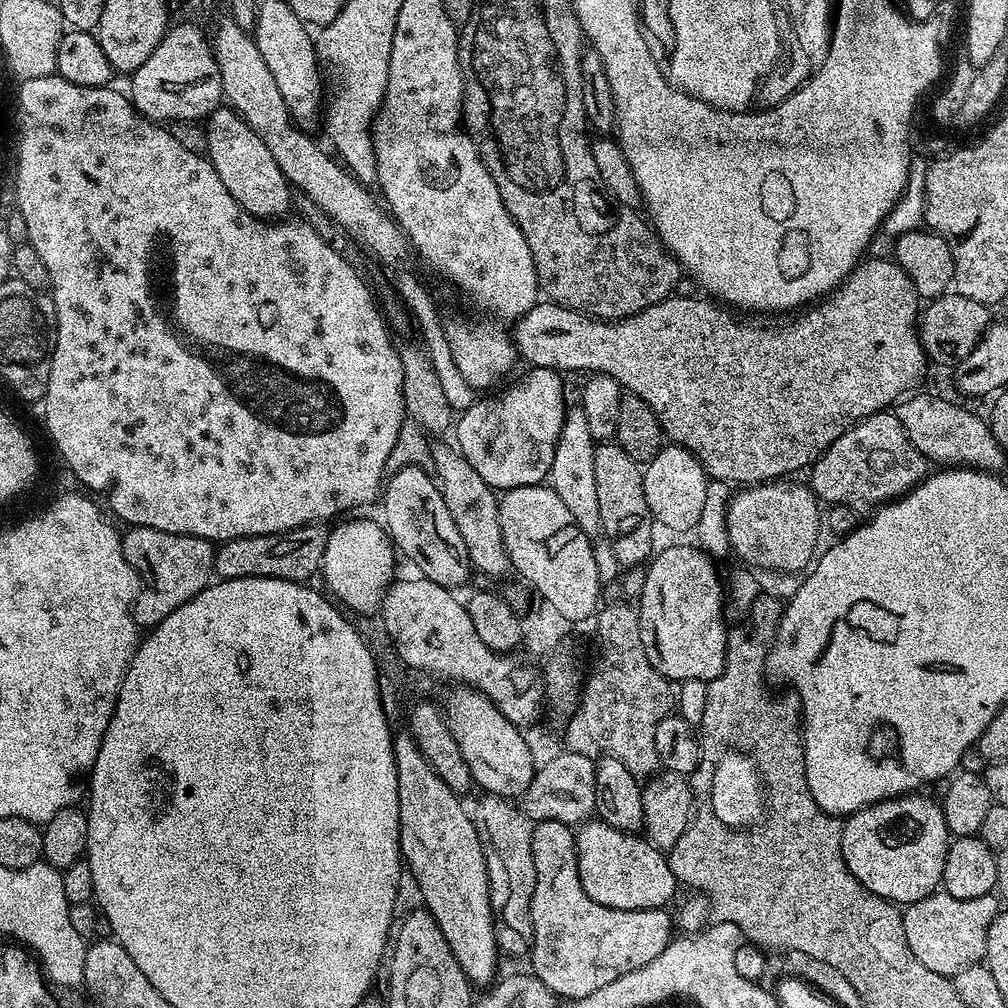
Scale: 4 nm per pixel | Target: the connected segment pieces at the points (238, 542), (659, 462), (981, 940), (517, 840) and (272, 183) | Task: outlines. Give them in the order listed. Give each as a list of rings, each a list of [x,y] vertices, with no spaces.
[[[304,524],[300,528],[291,528],[269,536],[247,536],[223,541],[216,548],[215,575],[221,580],[234,578],[278,578],[279,580],[311,581],[311,576],[321,571],[323,556],[326,554],[329,529],[320,524]]]
[[[669,443],[661,448],[660,452],[643,469],[644,489],[646,490],[646,506],[650,506],[652,519],[657,525],[669,528],[672,532],[691,533],[696,527],[699,516],[702,515],[702,506],[706,499],[706,486],[710,477],[704,472],[704,467],[690,454],[690,450],[681,448],[680,445]]]
[[[943,890],[937,891],[903,909],[906,942],[926,970],[951,978],[968,964],[978,964],[985,959],[986,934],[1001,908],[1001,901],[992,894],[963,900]]]
[[[491,794],[481,795],[470,815],[476,821],[482,854],[486,858],[488,889],[492,903],[492,919],[496,921],[496,946],[508,956],[527,957],[534,942],[532,899],[534,898],[534,850],[532,830],[534,821],[511,799]]]
[[[221,106],[207,117],[206,131],[208,161],[214,166],[218,178],[222,178],[222,186],[230,190],[234,202],[238,202],[251,216],[257,216],[260,220],[272,222],[287,217],[294,189],[282,170],[278,170],[278,162],[274,162],[270,150],[266,150],[266,142],[254,134],[252,127],[231,107]]]

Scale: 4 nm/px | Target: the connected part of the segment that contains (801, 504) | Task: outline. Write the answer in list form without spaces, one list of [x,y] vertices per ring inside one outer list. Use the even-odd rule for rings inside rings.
[[[788,482],[744,486],[728,501],[728,541],[734,556],[740,559],[737,561],[743,562],[749,569],[803,573],[817,555],[816,539],[820,536],[820,528],[822,532],[821,501],[816,499],[807,483],[784,483]]]

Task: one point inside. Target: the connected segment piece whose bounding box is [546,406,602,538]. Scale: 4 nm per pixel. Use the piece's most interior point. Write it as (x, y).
(571, 475)

